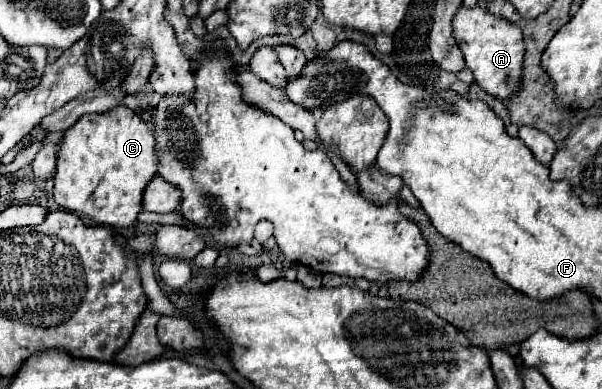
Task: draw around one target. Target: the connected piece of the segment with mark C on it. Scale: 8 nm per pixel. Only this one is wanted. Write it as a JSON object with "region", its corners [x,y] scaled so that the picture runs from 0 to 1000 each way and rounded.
{"region":[[[209,270],[179,290],[140,296],[96,368],[90,445],[90,517],[183,584],[216,584],[236,542],[243,476],[262,450],[259,352],[236,301]]]}

